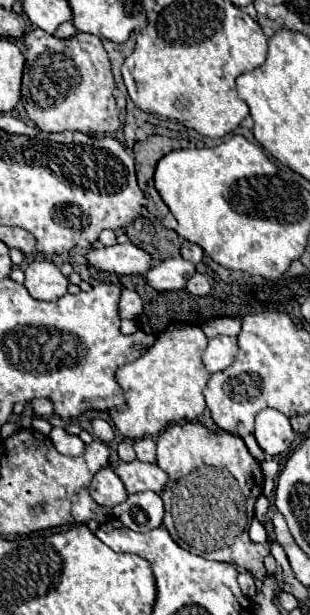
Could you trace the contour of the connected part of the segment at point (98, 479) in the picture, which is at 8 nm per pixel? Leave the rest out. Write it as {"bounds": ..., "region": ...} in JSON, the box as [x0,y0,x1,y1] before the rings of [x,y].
{"bounds":[89,467,127,507],"region":[[[103,467],[101,471],[97,471],[89,491],[91,497],[103,507],[115,507],[127,499],[127,491],[111,467]]]}

